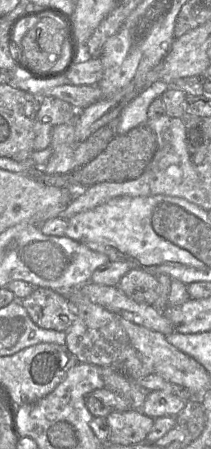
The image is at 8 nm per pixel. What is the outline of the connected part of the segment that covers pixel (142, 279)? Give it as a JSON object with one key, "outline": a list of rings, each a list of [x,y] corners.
{"outline":[[[132,268],[117,284],[117,287],[130,299],[153,305],[159,297],[157,277],[143,270]]]}

